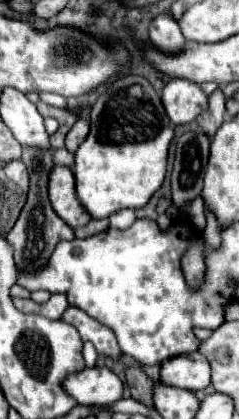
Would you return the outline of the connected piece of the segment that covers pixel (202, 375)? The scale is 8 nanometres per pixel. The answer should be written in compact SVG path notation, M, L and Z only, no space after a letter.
M201 352L165 360L161 366L161 382L185 390L203 390L211 384L209 362Z

